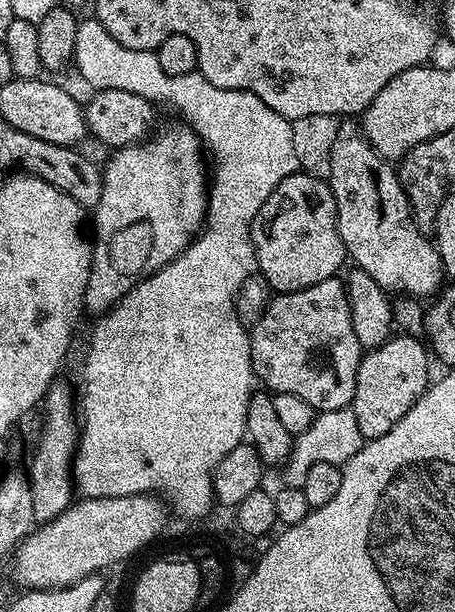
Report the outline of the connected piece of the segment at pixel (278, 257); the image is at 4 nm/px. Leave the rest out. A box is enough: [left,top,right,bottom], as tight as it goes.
[253,173,347,293]

